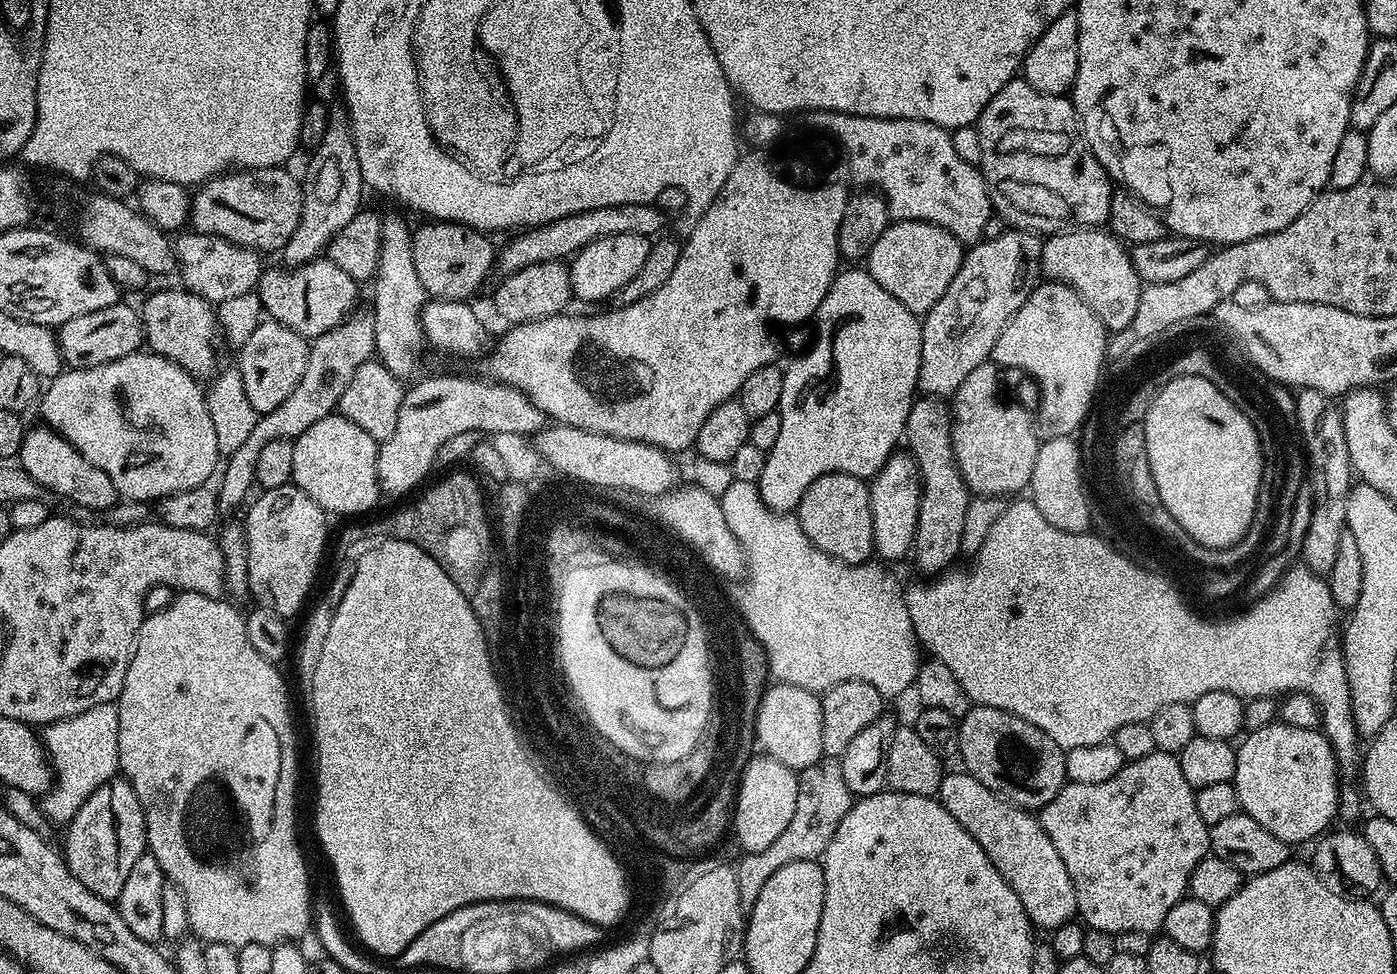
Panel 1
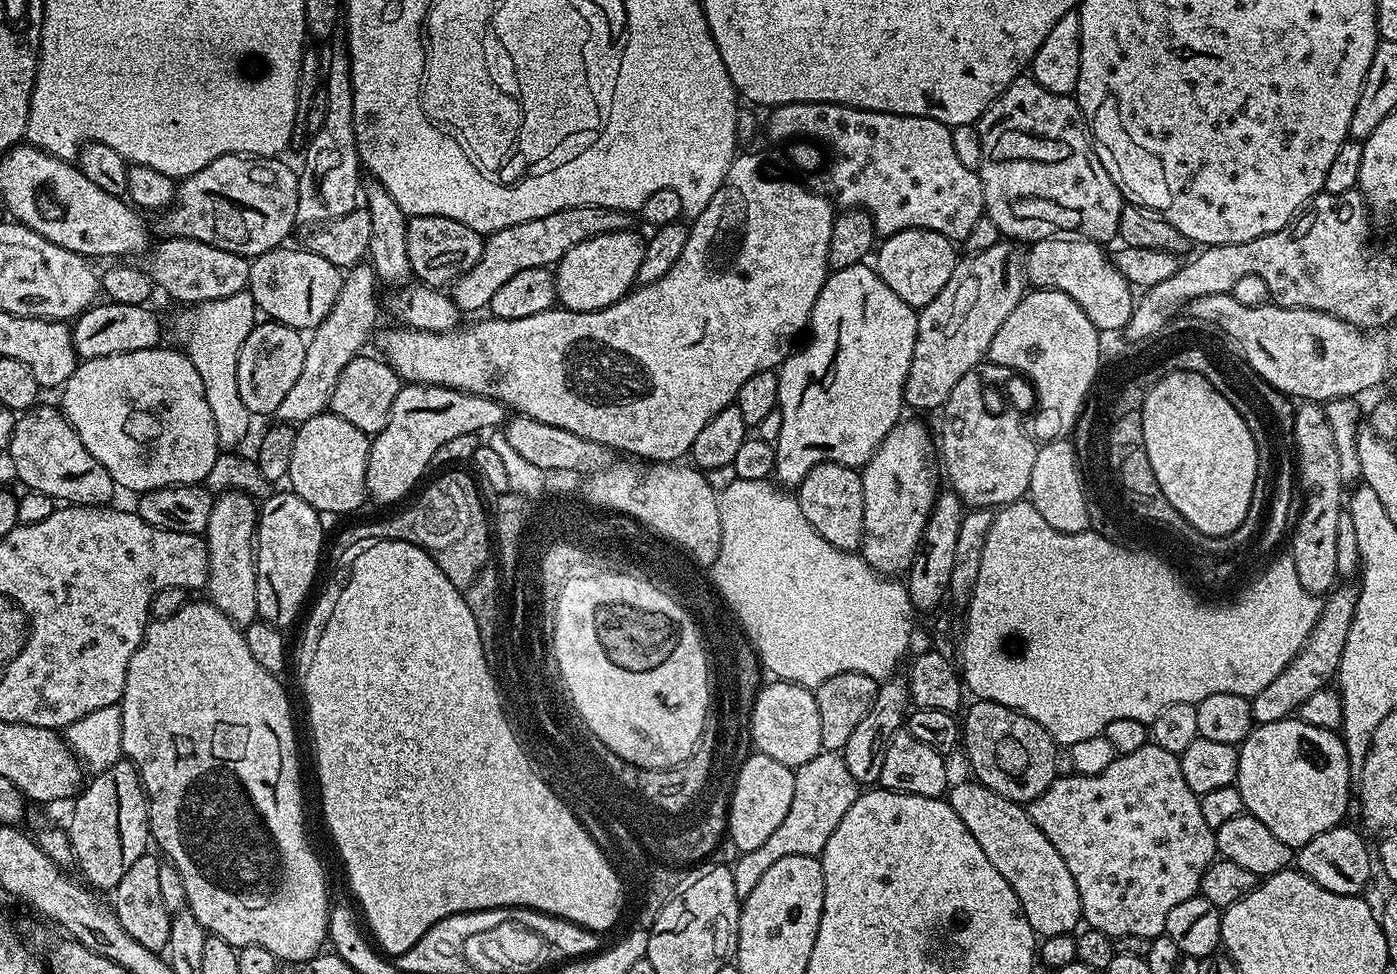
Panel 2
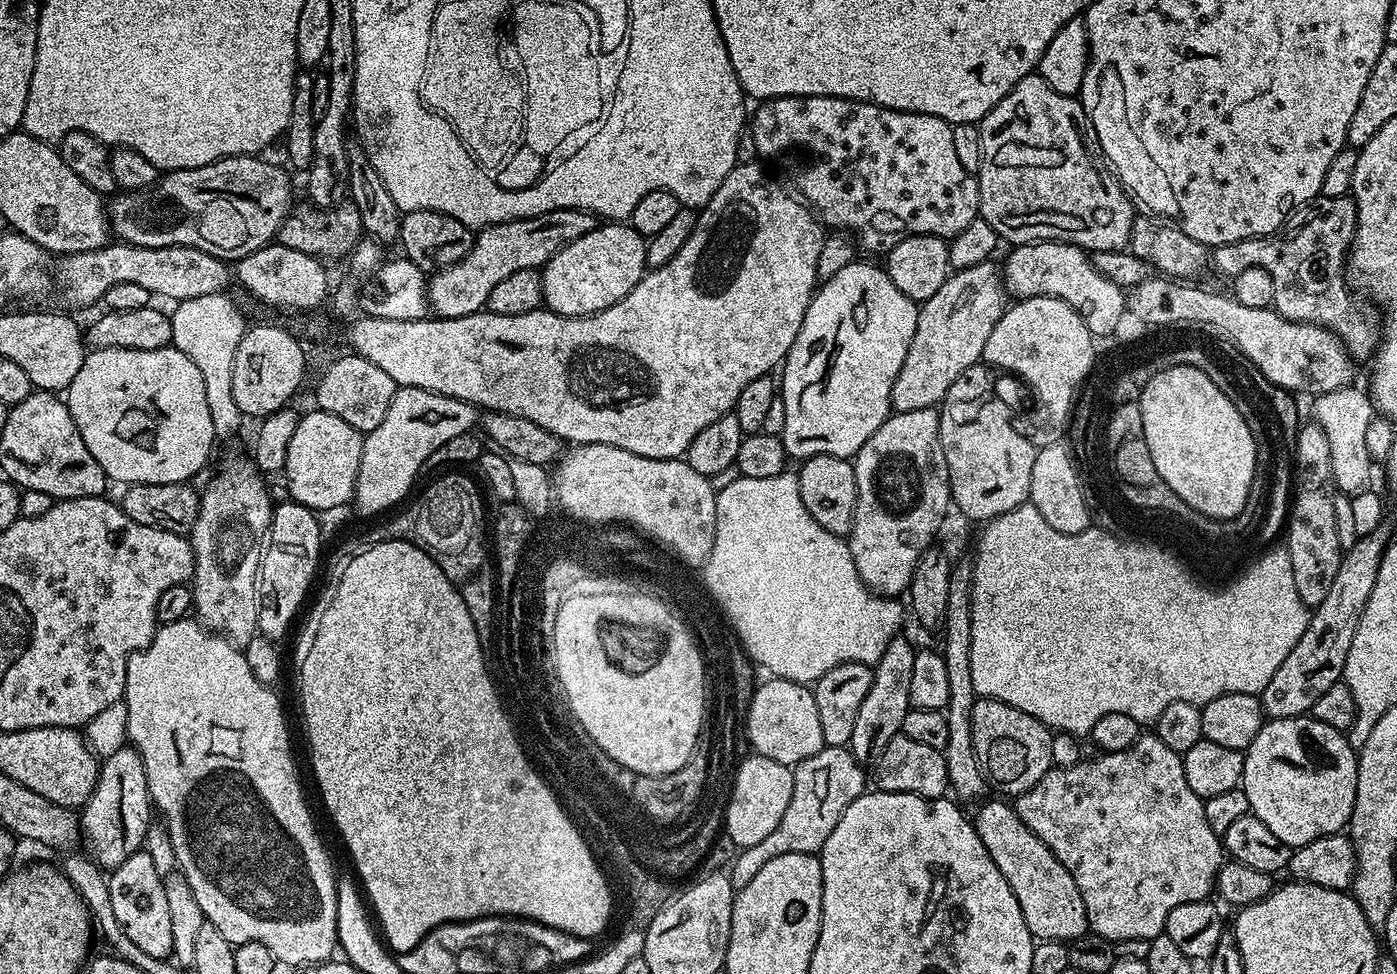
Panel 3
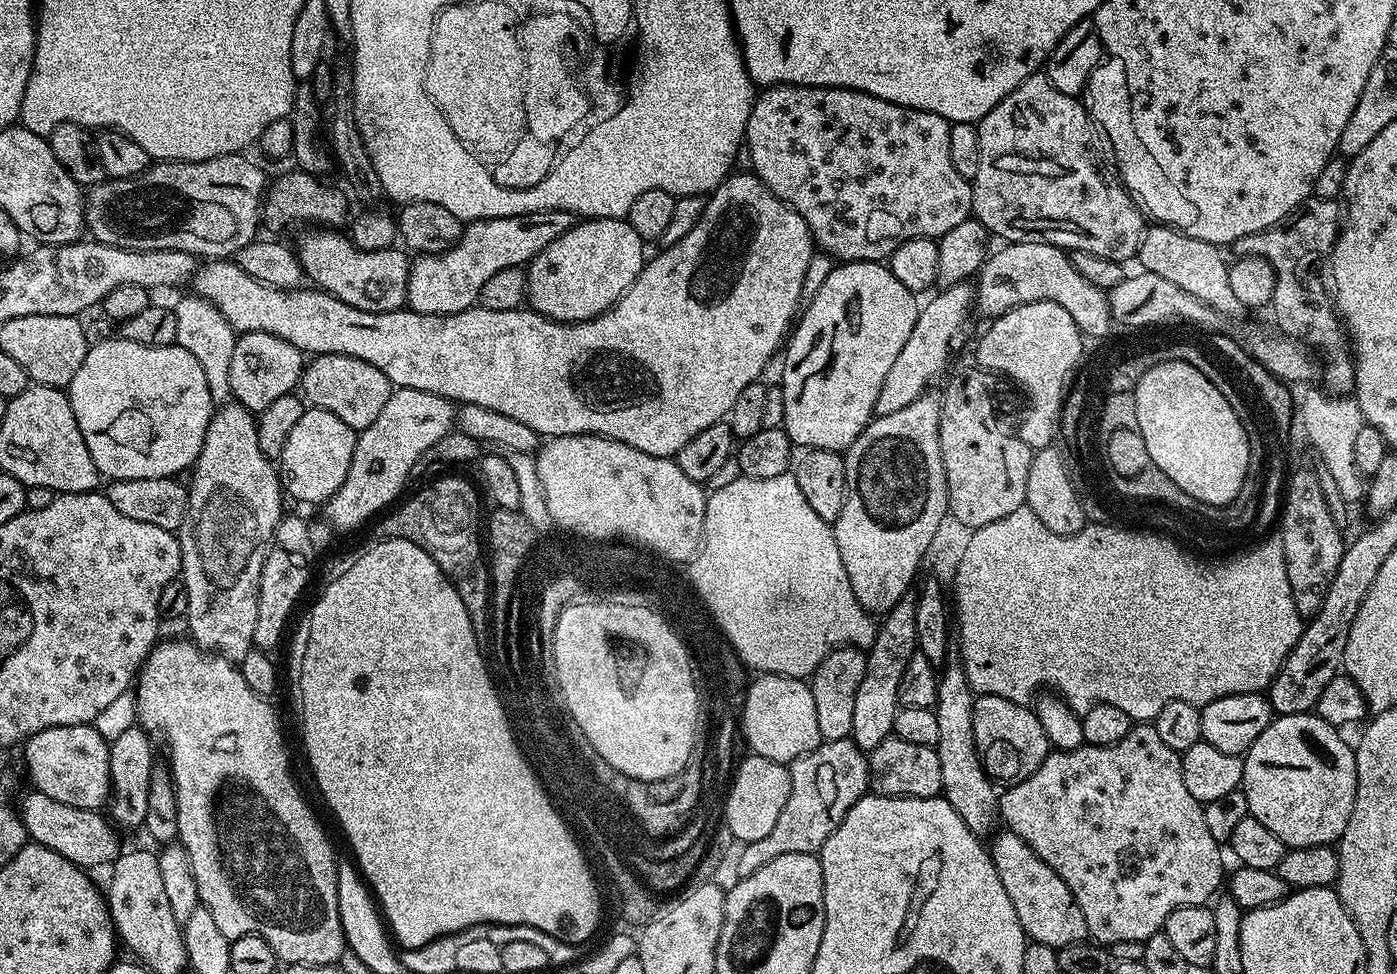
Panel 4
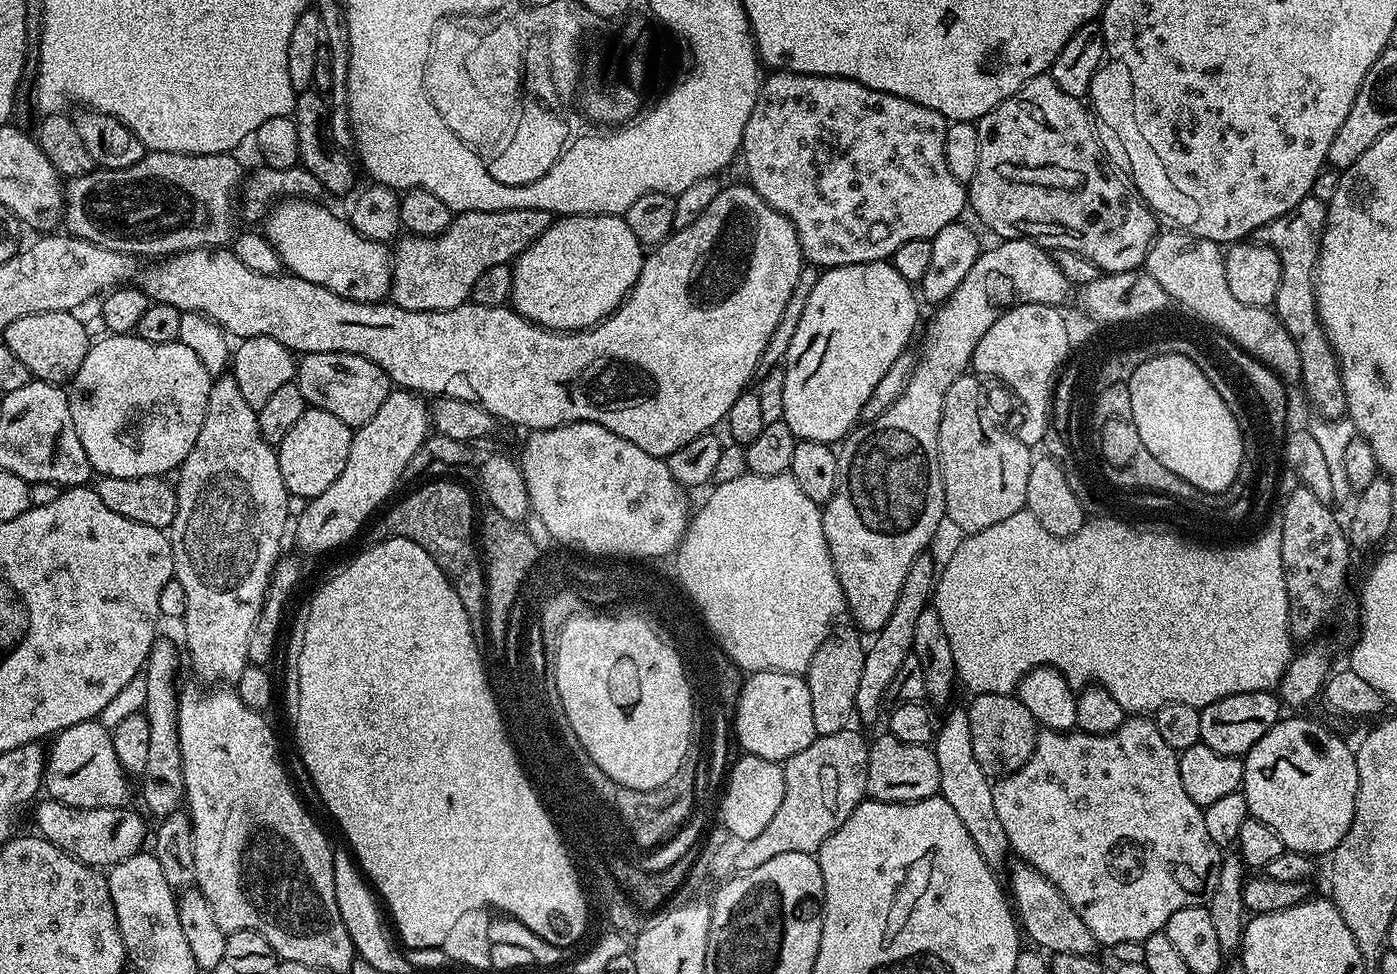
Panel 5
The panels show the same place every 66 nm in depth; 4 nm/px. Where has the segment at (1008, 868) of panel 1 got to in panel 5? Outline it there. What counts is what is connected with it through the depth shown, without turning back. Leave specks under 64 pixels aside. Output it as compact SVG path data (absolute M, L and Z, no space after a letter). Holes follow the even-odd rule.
M1027 862L1013 863L1012 868L1012 892L1010 888L1010 900L1014 905L1015 915L1018 917L1019 927L1023 935L1033 940L1037 949L1045 953L1065 952L1066 954L1093 955L1098 945L1094 934L1090 934L1086 922L1078 918L1074 906L1062 898L1062 894L1048 879L1038 870L1034 870Z

